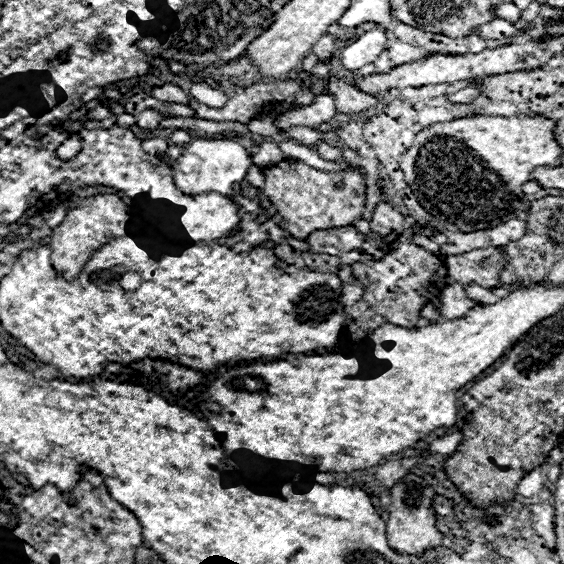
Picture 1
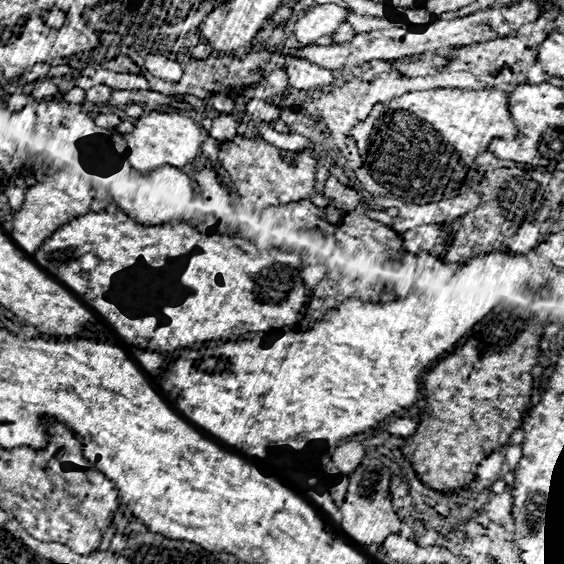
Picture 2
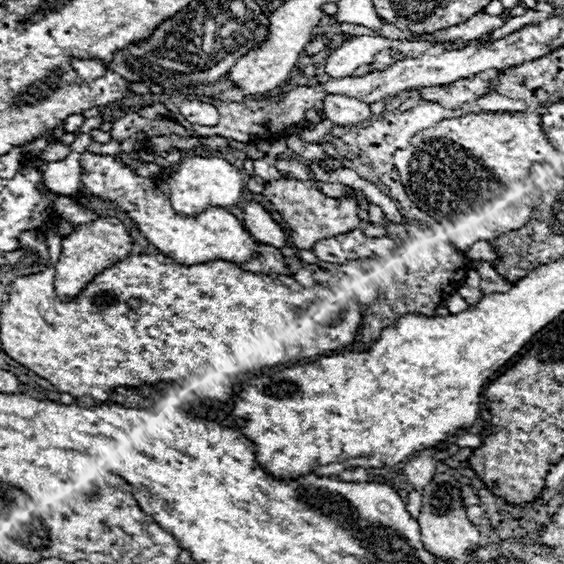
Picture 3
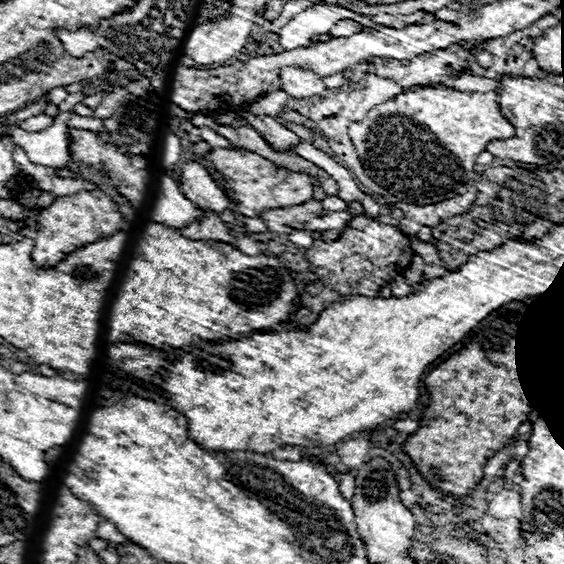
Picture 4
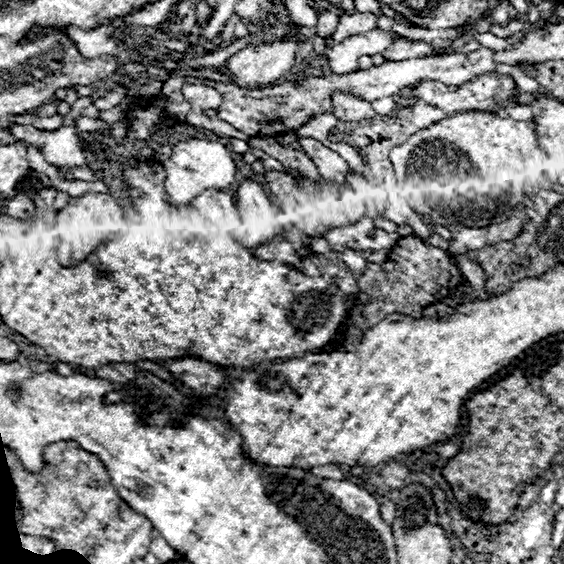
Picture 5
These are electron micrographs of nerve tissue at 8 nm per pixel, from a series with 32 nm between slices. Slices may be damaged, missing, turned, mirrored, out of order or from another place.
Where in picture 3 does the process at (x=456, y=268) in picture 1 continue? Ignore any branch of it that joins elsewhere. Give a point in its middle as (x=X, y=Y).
(x=482, y=251)

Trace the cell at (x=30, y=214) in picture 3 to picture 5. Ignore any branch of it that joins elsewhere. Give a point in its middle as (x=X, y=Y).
(x=9, y=163)

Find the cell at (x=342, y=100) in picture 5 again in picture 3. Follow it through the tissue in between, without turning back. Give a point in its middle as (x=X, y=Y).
(x=342, y=110)

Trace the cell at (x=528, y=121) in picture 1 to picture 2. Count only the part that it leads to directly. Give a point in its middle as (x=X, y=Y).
(x=423, y=144)

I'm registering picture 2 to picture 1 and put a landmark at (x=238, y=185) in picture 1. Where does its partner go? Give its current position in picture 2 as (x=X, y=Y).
(x=191, y=159)

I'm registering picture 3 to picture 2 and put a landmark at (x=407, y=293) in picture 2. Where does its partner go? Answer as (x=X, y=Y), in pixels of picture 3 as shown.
(x=461, y=310)

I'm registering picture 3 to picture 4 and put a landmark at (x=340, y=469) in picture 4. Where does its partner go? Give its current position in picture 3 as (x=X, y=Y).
(x=406, y=488)

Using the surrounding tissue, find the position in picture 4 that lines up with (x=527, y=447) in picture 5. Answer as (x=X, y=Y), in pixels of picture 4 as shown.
(x=489, y=421)

